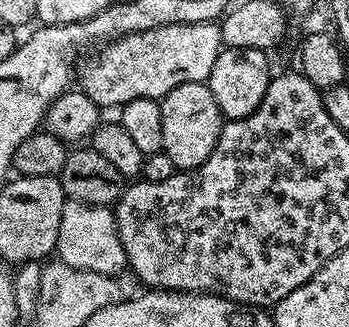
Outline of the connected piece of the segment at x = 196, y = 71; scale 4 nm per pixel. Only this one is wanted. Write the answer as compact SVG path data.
M216 21L212 22L184 22L170 26L156 26L147 32L124 34L116 42L108 43L100 51L101 59L85 74L83 89L85 95L98 107L114 106L120 108L126 102L136 98L162 99L171 88L179 88L179 84L188 82L208 83L213 76L215 60L223 53L221 28Z

